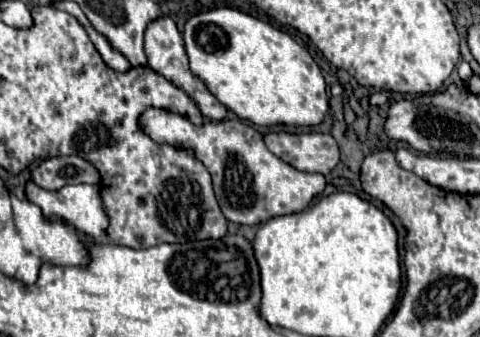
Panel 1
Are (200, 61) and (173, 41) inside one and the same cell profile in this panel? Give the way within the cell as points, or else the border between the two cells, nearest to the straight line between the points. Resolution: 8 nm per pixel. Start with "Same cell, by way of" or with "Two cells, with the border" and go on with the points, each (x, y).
Two cells, with the border (182, 32), (185, 40), (185, 49), (188, 51), (189, 67), (192, 68), (192, 72), (201, 81), (207, 84), (213, 95), (217, 97)

